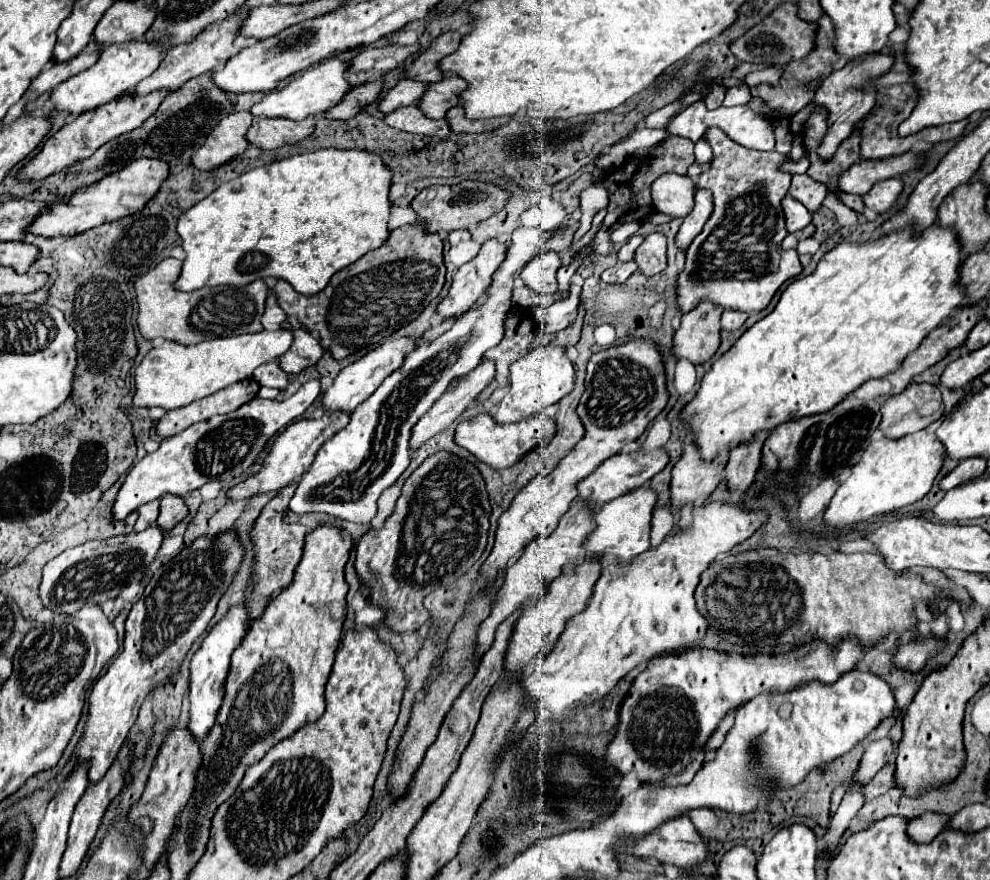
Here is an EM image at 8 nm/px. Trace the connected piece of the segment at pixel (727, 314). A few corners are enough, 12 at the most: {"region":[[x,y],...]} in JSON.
{"region":[[725,310],[723,330],[737,330],[747,320],[747,312]]}

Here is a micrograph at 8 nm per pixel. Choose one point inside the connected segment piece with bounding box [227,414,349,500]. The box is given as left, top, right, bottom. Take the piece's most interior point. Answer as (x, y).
(291, 452)

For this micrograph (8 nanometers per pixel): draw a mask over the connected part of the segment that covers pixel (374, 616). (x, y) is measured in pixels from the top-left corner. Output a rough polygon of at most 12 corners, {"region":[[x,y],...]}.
{"region":[[368,605],[355,613],[355,624],[378,626],[382,609]]}

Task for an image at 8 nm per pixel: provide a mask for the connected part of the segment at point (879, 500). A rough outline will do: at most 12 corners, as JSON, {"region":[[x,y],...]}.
{"region":[[939,420],[875,438],[825,510],[851,526],[921,500],[945,446]]}

